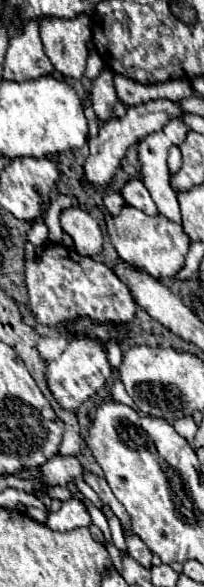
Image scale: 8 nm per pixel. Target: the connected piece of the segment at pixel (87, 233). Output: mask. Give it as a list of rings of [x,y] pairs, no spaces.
[[[70,208],[62,210],[60,226],[74,238],[74,248],[80,256],[96,256],[102,252],[102,228],[100,224],[84,210]]]

